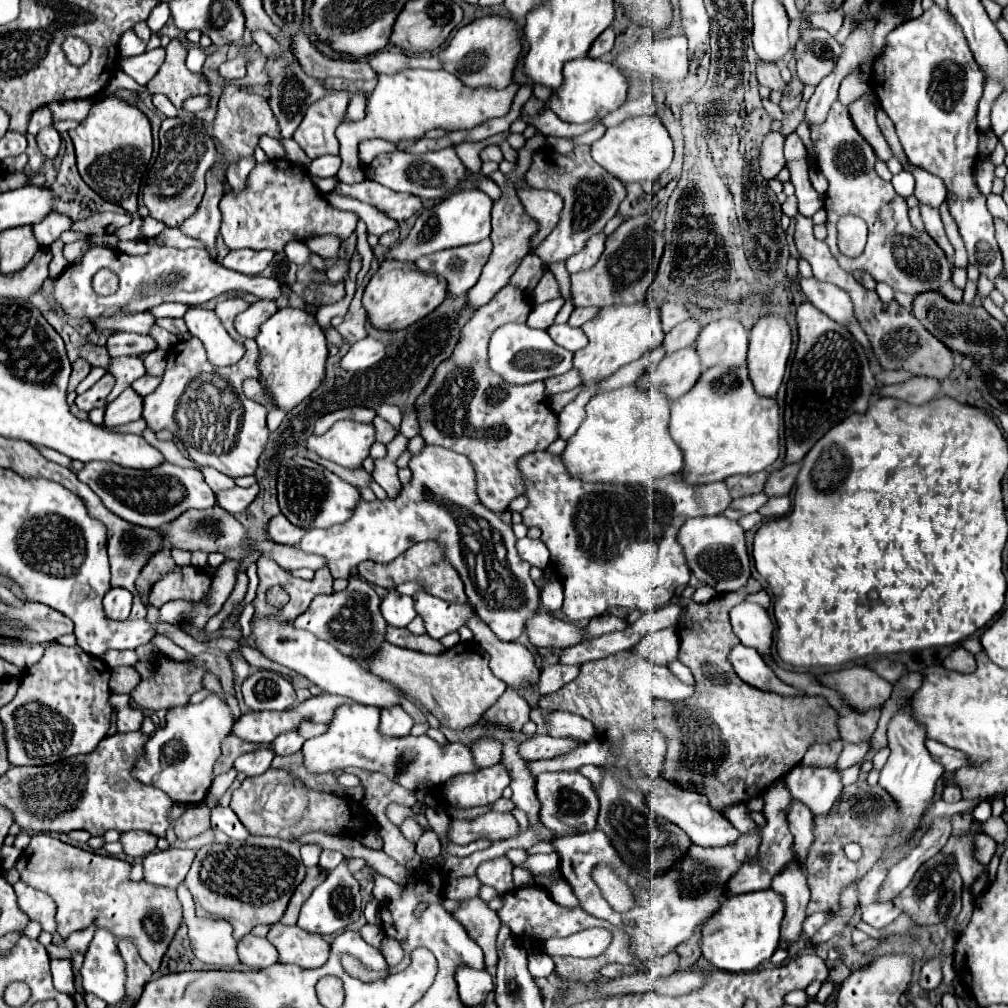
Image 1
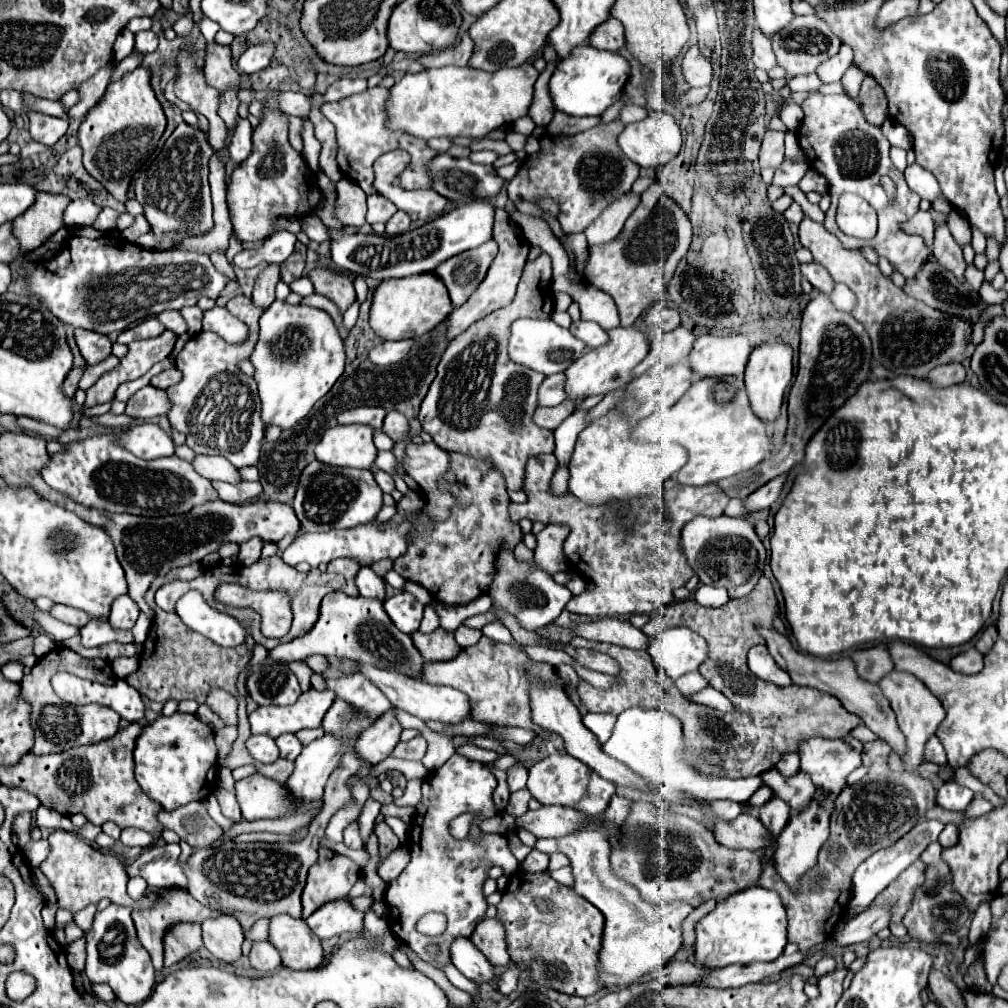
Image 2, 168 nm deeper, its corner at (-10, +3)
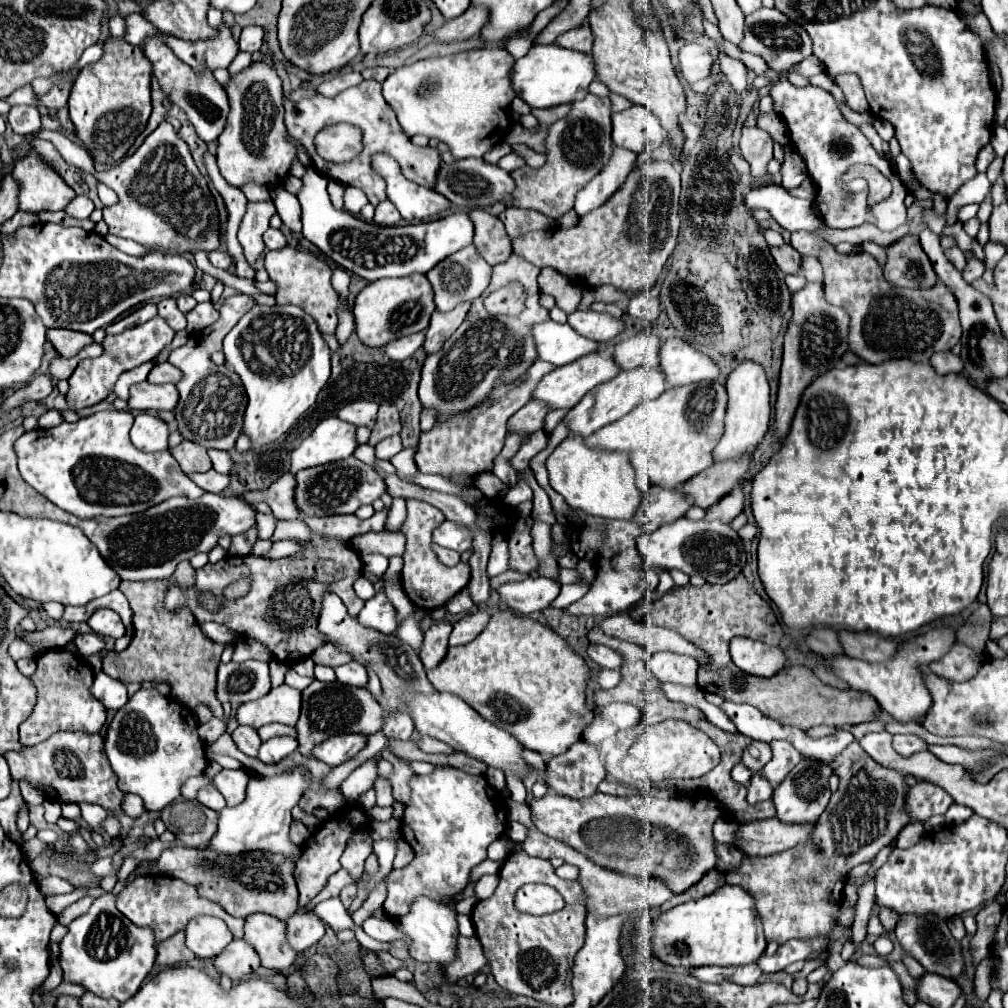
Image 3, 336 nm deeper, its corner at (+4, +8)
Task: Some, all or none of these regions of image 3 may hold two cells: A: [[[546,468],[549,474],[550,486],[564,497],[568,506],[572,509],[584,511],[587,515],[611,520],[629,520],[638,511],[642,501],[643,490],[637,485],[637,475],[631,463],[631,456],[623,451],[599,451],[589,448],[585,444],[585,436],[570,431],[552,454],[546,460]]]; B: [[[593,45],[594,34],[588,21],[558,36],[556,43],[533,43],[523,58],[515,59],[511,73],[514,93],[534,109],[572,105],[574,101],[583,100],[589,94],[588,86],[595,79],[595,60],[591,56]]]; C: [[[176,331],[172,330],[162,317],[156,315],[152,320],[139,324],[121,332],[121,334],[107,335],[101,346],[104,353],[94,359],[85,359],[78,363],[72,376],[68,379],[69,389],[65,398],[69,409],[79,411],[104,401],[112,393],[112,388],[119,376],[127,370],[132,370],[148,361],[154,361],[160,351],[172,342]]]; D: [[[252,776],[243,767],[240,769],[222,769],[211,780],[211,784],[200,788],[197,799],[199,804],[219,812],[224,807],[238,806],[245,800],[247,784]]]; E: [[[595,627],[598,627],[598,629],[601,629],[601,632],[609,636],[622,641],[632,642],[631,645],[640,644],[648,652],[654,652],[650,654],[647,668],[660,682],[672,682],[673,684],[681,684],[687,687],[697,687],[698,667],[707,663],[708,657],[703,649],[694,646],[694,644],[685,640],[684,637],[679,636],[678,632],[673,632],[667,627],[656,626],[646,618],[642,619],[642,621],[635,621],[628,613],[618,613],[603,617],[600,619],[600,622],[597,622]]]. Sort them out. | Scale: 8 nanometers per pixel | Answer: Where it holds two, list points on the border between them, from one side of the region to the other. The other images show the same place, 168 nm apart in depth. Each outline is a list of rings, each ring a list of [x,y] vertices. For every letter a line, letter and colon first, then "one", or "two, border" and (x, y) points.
A: one
B: two, border (554, 43), (572, 49), (590, 54)
C: one
D: two, border (211, 783), (221, 793), (227, 806)
E: two, border (654, 652), (670, 650), (686, 654), (692, 656), (699, 664)

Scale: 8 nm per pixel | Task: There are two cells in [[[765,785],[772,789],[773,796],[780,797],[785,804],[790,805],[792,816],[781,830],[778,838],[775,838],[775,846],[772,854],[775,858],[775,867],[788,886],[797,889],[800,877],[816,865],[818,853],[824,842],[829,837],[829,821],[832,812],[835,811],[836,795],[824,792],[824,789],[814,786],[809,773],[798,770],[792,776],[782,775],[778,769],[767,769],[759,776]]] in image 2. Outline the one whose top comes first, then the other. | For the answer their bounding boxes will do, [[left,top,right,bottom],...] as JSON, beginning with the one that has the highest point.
[[759,768,816,814],[772,786,836,889]]

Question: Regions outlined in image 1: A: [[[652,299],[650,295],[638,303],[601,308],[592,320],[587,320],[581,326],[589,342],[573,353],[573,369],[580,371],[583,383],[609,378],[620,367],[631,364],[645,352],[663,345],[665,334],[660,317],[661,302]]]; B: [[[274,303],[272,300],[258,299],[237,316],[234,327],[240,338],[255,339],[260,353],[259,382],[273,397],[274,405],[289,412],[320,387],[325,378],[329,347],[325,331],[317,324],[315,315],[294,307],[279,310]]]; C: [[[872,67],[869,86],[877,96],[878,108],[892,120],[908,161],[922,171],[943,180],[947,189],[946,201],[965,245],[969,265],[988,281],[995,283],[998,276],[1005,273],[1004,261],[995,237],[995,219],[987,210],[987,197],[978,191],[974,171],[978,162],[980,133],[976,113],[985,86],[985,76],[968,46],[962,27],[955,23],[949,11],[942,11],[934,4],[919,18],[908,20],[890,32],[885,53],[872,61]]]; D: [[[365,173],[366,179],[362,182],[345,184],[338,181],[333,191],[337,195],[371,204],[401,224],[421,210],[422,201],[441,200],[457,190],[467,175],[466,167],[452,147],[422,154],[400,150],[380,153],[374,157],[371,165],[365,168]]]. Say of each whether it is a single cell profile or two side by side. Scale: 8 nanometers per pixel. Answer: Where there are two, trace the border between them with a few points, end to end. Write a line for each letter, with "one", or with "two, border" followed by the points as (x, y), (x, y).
A: one
B: two, border (278, 310), (259, 326), (255, 339)
C: one
D: two, border (366, 179), (372, 179), (391, 189), (410, 193), (423, 200)

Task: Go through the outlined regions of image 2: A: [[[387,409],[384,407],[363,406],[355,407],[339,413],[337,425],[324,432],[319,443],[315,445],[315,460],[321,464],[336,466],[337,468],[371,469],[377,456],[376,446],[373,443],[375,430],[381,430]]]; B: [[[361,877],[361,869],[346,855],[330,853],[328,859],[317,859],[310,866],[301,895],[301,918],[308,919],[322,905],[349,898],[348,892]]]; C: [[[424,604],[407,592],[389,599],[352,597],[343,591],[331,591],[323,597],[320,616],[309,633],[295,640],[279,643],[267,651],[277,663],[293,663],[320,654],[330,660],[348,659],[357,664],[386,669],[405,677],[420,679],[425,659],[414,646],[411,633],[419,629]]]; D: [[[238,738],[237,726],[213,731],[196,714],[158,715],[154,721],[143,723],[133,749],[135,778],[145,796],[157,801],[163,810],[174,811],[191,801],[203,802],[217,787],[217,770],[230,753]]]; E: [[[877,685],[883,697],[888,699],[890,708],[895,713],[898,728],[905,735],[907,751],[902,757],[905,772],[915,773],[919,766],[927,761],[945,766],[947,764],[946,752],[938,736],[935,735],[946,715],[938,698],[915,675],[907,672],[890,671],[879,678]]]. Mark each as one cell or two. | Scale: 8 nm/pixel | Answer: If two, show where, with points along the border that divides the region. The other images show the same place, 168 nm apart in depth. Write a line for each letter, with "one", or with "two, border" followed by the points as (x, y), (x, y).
A: two, border (337, 424), (367, 424), (374, 430)
B: one
C: two, border (383, 600), (383, 610), (391, 622), (401, 632), (410, 635)
D: two, border (215, 732), (214, 741), (220, 761)
E: two, border (934, 735), (924, 743), (924, 757), (926, 761)

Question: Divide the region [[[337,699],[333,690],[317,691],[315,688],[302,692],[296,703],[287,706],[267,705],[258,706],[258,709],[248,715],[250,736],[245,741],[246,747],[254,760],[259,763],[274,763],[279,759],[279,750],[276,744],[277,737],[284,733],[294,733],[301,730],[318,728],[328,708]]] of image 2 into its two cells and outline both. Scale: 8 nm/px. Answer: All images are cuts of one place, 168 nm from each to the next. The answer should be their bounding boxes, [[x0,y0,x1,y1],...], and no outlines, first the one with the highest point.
[[248,690,337,740],[245,734,279,763]]

